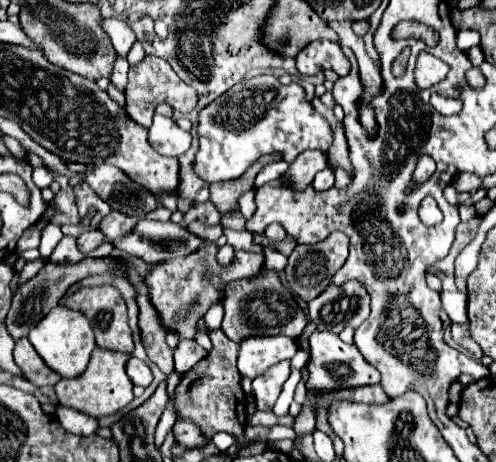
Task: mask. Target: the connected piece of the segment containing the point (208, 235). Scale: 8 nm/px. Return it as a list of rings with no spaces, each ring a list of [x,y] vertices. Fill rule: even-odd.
[[[193,221],[189,224],[188,230],[190,233],[198,236],[202,242],[212,242],[218,240],[222,236],[222,226],[209,226],[201,221]]]

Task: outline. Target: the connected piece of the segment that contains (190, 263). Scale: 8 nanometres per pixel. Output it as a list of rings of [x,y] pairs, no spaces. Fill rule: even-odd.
[[[198,248],[194,254],[188,254],[184,258],[176,258],[176,260],[166,260],[160,262],[158,266],[154,266],[150,270],[150,274],[146,274],[146,284],[150,288],[150,300],[154,304],[154,308],[158,310],[158,314],[162,316],[162,324],[168,330],[176,330],[180,334],[180,338],[194,338],[196,332],[196,322],[206,314],[208,306],[222,300],[224,296],[224,286],[232,280],[240,280],[240,278],[248,278],[250,272],[258,272],[258,268],[262,266],[264,256],[262,254],[254,254],[254,252],[236,252],[236,272],[224,272],[224,266],[218,266],[216,260],[208,254],[208,256],[200,256],[198,252],[204,248]]]

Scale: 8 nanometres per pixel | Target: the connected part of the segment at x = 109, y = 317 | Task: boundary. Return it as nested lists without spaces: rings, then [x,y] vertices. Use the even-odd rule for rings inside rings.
[[[96,286],[96,288],[82,288],[74,292],[72,296],[66,298],[66,306],[70,310],[82,312],[96,334],[96,344],[106,350],[116,350],[116,352],[126,352],[132,354],[134,344],[132,344],[132,332],[128,328],[128,314],[126,314],[126,304],[120,296],[120,292],[112,286]]]

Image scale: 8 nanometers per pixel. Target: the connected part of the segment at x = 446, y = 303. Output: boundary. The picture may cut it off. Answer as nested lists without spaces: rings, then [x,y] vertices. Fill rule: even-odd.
[[[441,292],[442,306],[451,322],[458,324],[468,323],[467,295],[461,292]]]

